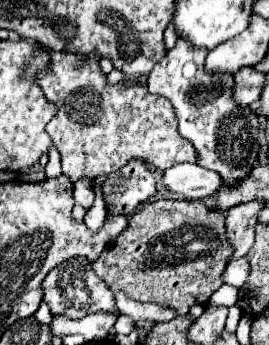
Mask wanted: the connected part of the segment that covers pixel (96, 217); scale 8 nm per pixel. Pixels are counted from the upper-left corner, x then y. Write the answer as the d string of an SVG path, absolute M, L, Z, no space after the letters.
M96 195L96 201L94 201L94 205L90 207L90 211L86 213L86 217L84 217L84 223L90 227L90 229L100 229L102 227L102 223L104 223L104 219L106 219L106 203L100 199L100 195Z

